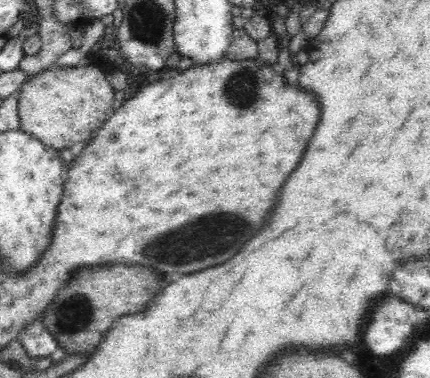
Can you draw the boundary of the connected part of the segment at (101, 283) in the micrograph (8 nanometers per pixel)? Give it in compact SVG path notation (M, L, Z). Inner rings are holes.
M95 265L79 269L60 287L41 320L57 338L59 347L70 354L91 354L107 337L119 317L145 311L147 303L157 295L159 279L143 265Z

